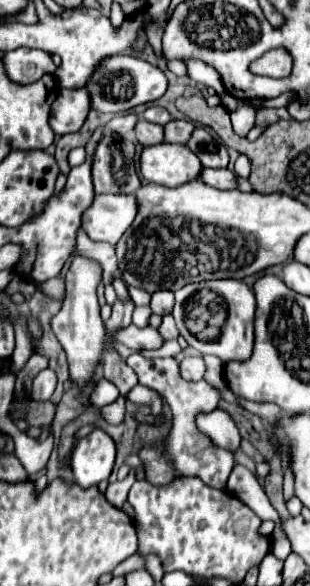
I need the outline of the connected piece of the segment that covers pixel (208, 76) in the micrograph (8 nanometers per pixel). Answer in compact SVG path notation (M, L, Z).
M184 61L184 65L186 65L186 69L188 69L188 77L190 77L192 81L196 81L196 83L202 83L202 85L206 85L206 87L216 89L216 93L226 91L226 89L224 89L224 85L222 85L222 81L220 81L220 75L216 75L216 71L214 71L214 69L210 69L210 67L202 65L202 61L194 61L194 63Z

